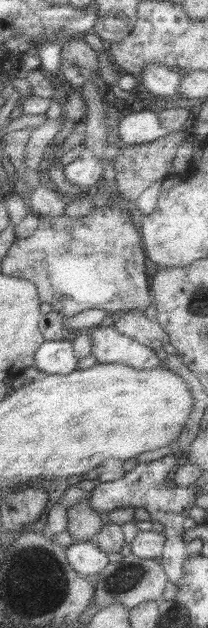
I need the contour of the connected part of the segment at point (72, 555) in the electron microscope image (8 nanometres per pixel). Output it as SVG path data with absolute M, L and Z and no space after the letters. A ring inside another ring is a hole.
M73 542L65 548L70 568L78 575L93 579L110 561L111 555L102 552L93 542Z

